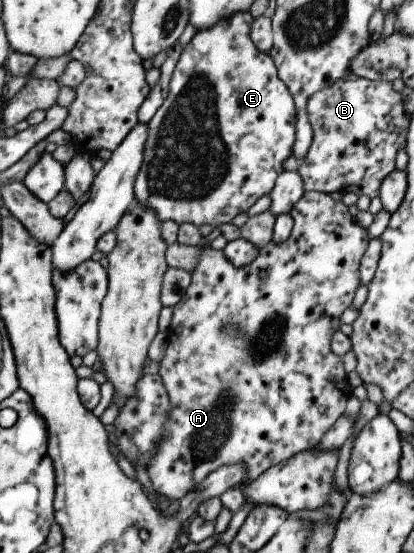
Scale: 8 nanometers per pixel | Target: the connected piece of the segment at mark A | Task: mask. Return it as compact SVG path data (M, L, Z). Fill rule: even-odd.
M305 191L302 195L302 198L294 203L292 210L290 212L293 220L293 229L291 230L290 236L288 240L284 240L281 243L270 242L265 247L262 247L257 254L257 257L246 266L235 267L227 258L223 251L219 251L216 249L210 248L209 245L206 245L203 248L203 253L198 265L194 271L191 272L191 283L189 287L186 289L183 297L173 306L173 317L170 322L170 325L167 329L167 345L166 352L164 358L159 362L159 375L162 378L164 386L166 387L167 393L169 394L170 399L170 412L169 418L165 424L165 434L163 435L163 439L159 443L159 447L157 453L154 455L152 461L149 462L147 473L149 474L153 490L154 492L158 492L158 494L164 494L164 496L168 496L172 498L172 500L176 499L180 501L184 495L187 495L190 491L193 491L199 484L206 478L211 472L214 472L216 469L219 469L224 465L240 465L243 469L245 469L245 478L244 483L256 480L262 473L266 472L271 466L278 464L279 462L288 460L290 457L293 457L295 454L301 453L302 451L314 448L318 446L318 443L321 441L322 435L340 418L340 416L345 414L345 410L347 409L347 402L350 396L352 395L352 387L348 384L347 381L347 373L344 371L344 365L342 361L342 357L334 354L334 351L331 349L331 338L333 334L339 330L341 326L341 316L342 313L350 307L352 304L352 299L354 298L354 294L356 290L358 290L358 286L361 285L361 274L360 274L360 265L361 258L364 256L366 249L369 245L369 240L371 239L370 233L359 226L355 217L353 217L348 211L348 207L342 203L342 201L333 200L329 194L321 193L320 191ZM264 270L265 276L263 278L260 277L260 272Z

